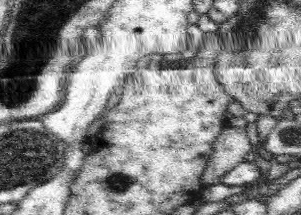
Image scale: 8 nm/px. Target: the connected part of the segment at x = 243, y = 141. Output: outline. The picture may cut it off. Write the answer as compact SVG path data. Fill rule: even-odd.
M226 126L214 142L212 154L208 156L207 166L203 171L202 185L222 184L222 178L234 171L250 152L253 145L242 127Z

